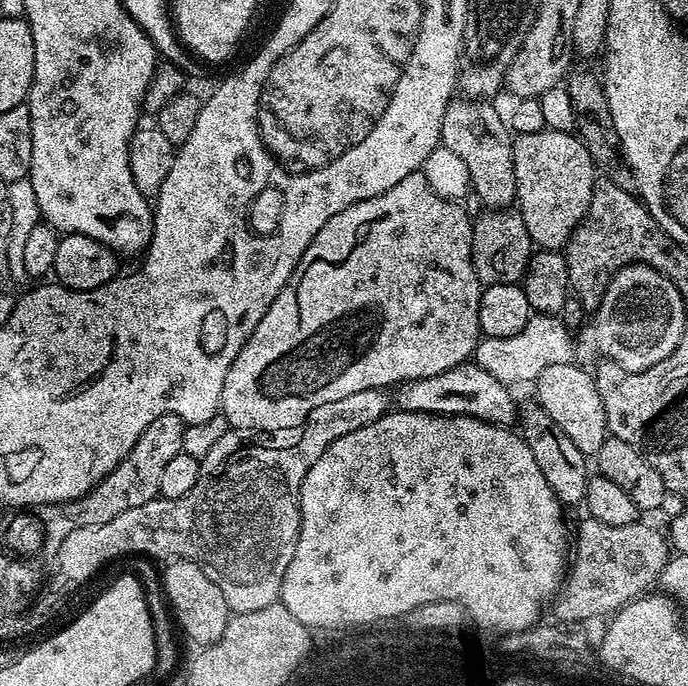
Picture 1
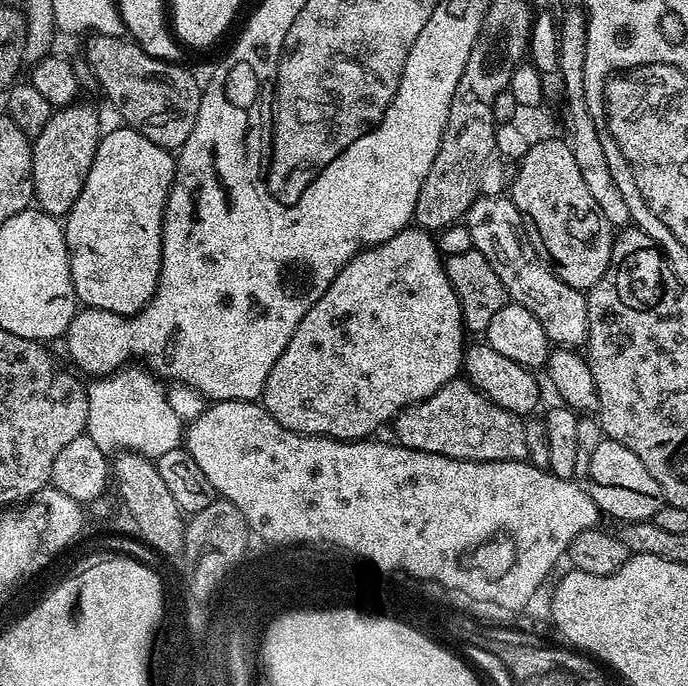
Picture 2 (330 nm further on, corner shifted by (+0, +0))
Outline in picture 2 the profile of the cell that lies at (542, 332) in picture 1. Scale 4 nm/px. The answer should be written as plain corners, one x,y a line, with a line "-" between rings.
464,378
452,380
446,386
442,386
442,390
430,394
430,398
402,409
396,415
394,427
398,443
403,448
413,448
419,452
443,454
459,460
528,460
524,420
510,410
502,410
502,406
490,402

